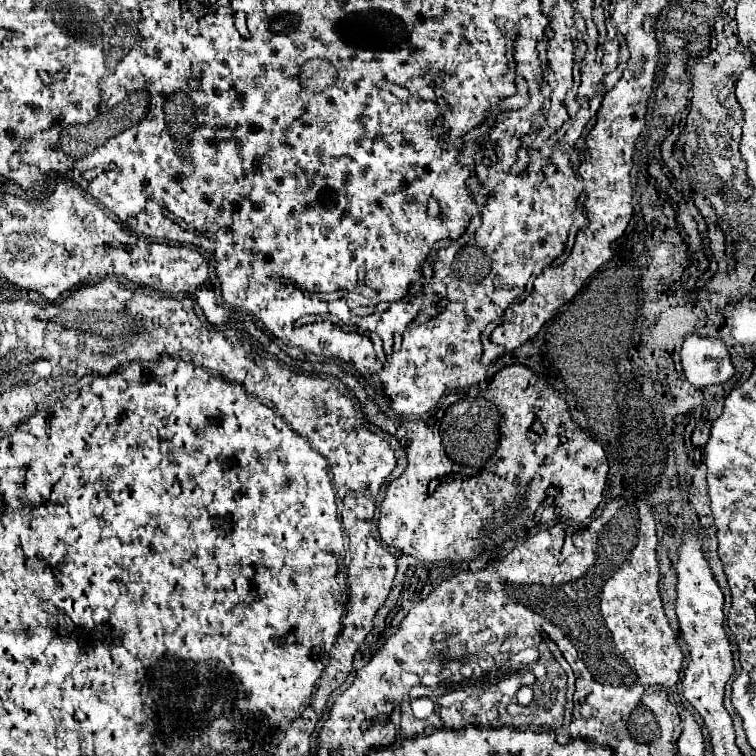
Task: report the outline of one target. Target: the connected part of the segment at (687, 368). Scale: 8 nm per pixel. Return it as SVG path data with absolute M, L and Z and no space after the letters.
M688 336L680 352L680 362L686 380L696 388L722 384L734 376L728 348L718 338Z

